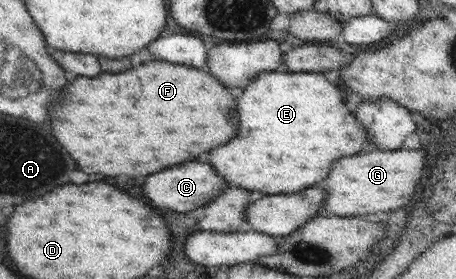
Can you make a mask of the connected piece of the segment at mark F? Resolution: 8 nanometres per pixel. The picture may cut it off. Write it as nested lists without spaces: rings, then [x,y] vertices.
[[[149,62],[139,68],[131,68],[121,74],[101,74],[97,78],[83,78],[69,82],[63,88],[63,96],[53,102],[49,120],[51,134],[57,142],[67,148],[71,158],[79,164],[85,174],[105,174],[105,176],[147,176],[161,172],[171,164],[183,164],[195,160],[199,154],[225,144],[237,134],[231,118],[235,98],[209,74],[167,62]]]

